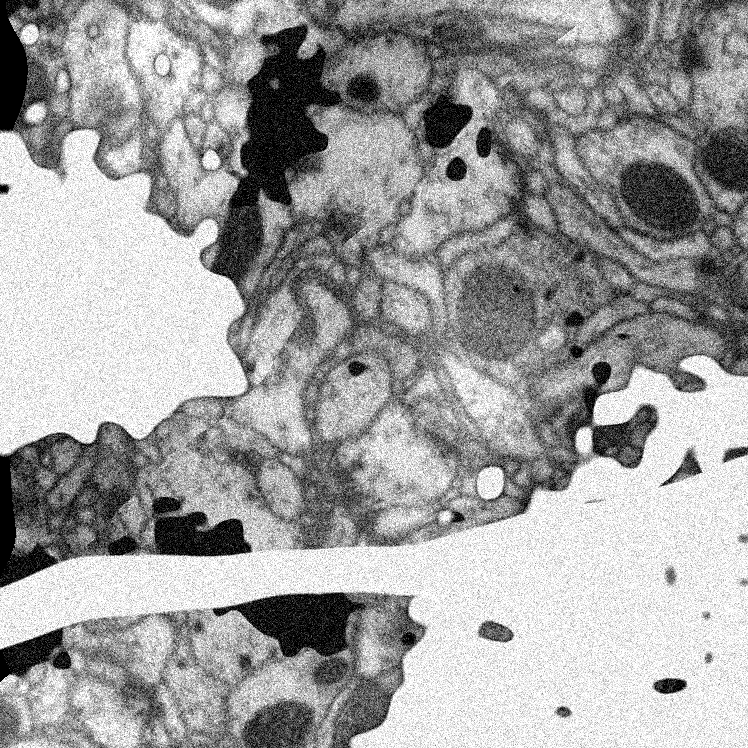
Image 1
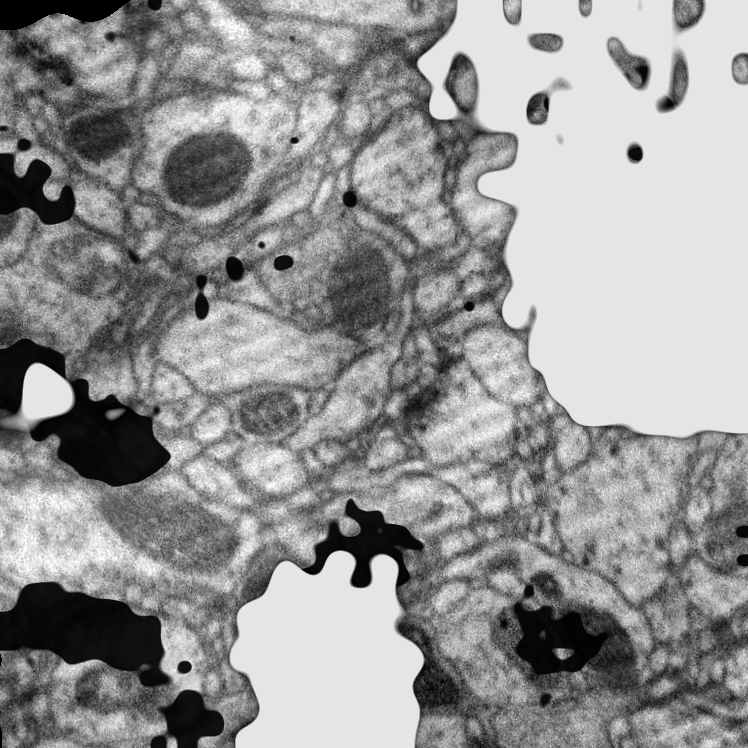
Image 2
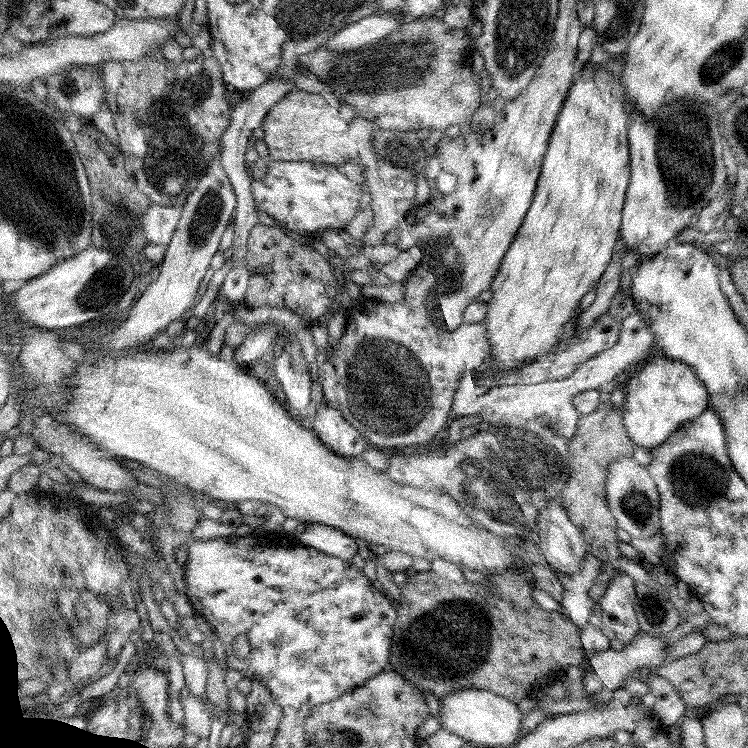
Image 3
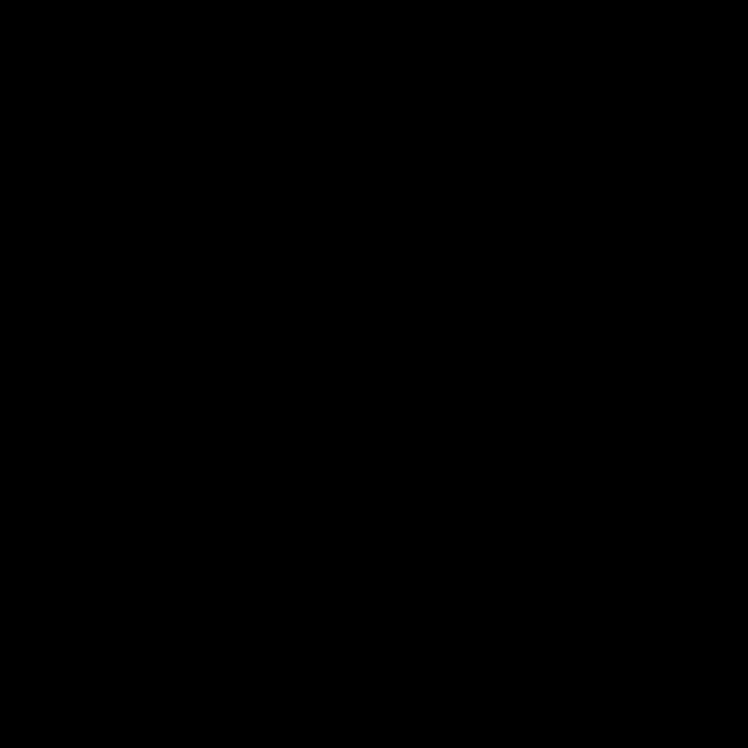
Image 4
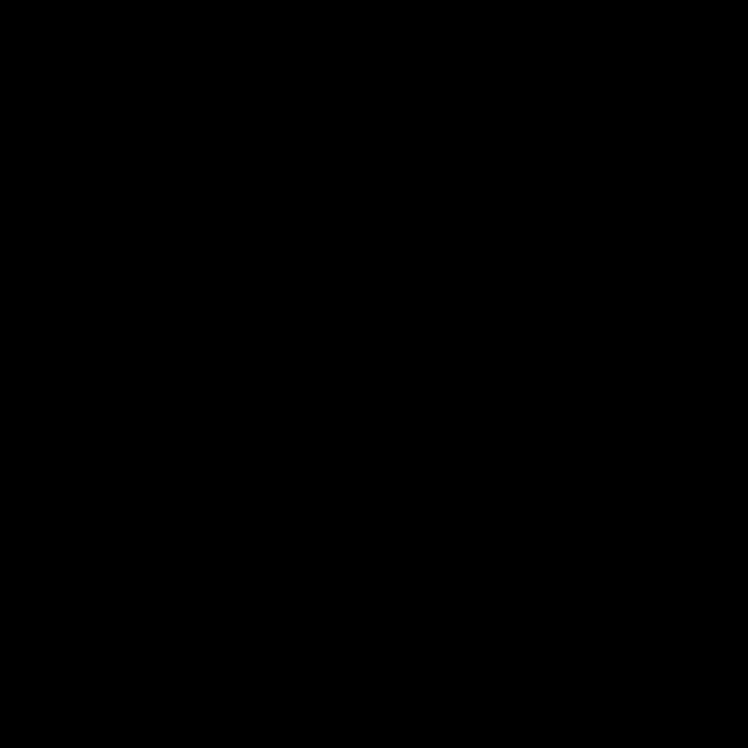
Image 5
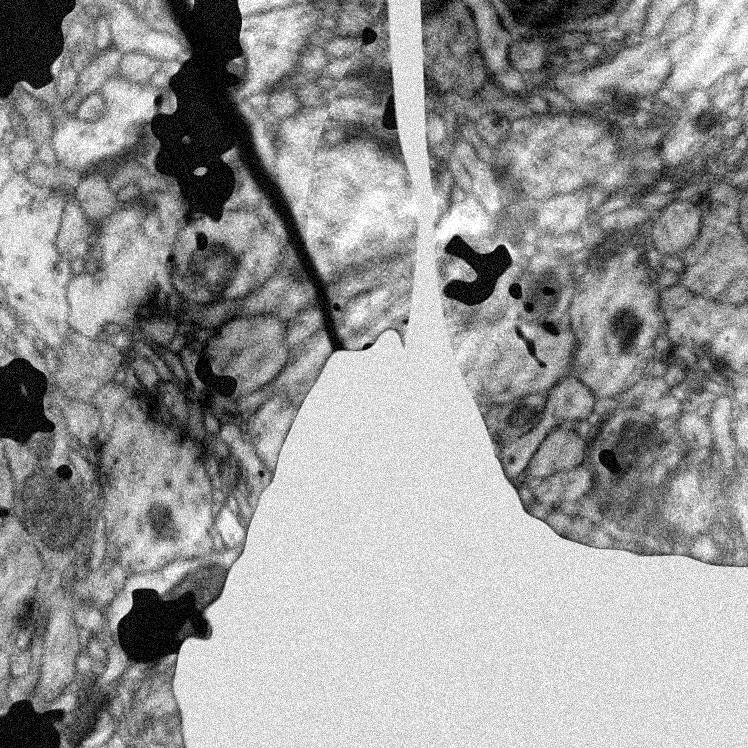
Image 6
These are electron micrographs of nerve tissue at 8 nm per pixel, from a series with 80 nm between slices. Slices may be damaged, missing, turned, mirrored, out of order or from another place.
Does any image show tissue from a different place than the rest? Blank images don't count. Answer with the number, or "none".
3

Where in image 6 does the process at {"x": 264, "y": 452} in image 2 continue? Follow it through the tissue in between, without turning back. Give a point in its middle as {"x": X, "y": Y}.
{"x": 560, "y": 450}

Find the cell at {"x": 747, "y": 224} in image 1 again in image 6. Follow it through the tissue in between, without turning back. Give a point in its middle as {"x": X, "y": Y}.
{"x": 673, "y": 229}

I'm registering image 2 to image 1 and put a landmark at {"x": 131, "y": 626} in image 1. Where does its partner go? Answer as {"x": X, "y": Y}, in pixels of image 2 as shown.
{"x": 716, "y": 562}

